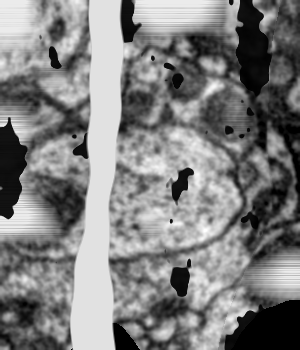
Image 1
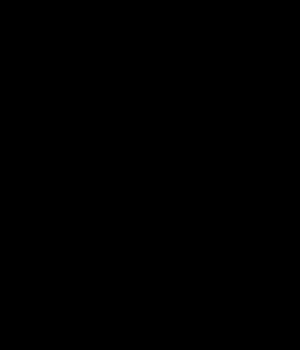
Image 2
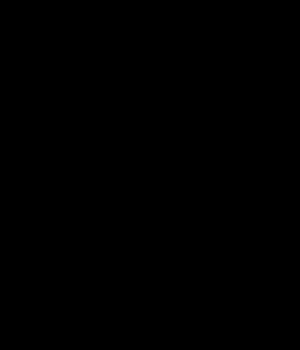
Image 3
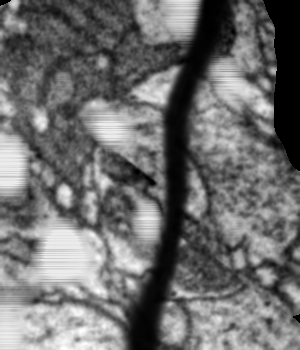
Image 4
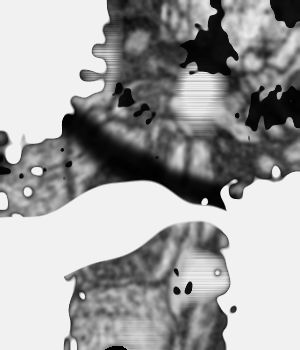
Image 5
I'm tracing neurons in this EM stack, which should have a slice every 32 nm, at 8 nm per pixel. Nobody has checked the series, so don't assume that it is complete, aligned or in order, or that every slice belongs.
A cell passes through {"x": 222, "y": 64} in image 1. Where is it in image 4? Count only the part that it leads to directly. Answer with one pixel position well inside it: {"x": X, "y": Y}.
{"x": 89, "y": 207}

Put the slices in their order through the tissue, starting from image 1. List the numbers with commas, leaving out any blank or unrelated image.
1, 5, 4

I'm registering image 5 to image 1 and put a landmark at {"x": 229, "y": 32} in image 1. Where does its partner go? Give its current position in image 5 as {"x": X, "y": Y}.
{"x": 231, "y": 137}

